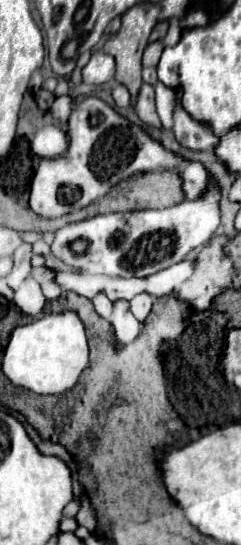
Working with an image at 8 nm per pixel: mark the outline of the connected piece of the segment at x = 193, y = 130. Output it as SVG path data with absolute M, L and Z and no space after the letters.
M176 93L176 111L174 111L174 135L176 141L192 151L212 151L216 147L216 137L208 127L196 123L182 107L180 93Z

